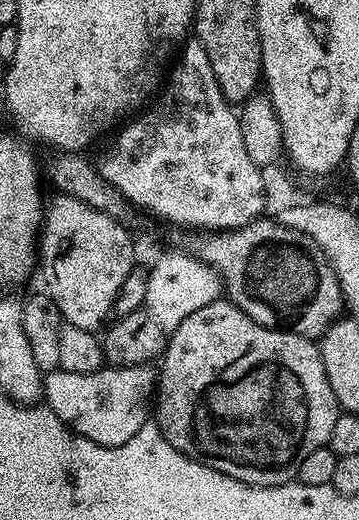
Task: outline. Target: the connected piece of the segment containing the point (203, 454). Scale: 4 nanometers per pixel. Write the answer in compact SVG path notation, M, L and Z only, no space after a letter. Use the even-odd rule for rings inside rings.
M223 297L212 301L212 305L204 305L204 309L196 309L196 313L184 317L178 328L169 332L161 363L162 368L159 366L156 371L156 422L164 437L177 451L198 463L208 465L241 483L249 483L252 487L278 487L282 483L291 482L297 476L300 465L304 457L308 457L308 453L329 444L340 408L336 401L336 393L332 393L332 385L328 385L328 373L324 369L322 353L315 340L306 339L294 331L261 327L256 321L252 321L252 317L248 317L248 313L244 313L244 309Z

